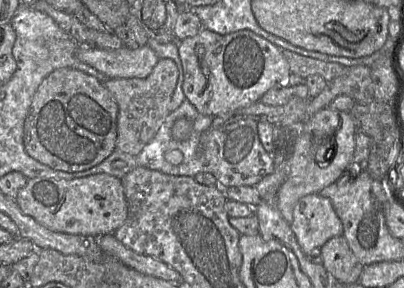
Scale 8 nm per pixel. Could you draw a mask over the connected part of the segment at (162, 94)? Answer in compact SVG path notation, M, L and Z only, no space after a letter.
M162 58L145 78L115 78L104 82L119 107L117 150L130 155L138 155L155 137L170 114L169 103L178 78L179 71L175 62L169 58Z

